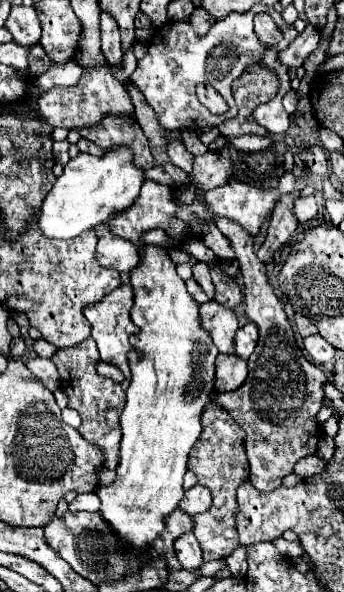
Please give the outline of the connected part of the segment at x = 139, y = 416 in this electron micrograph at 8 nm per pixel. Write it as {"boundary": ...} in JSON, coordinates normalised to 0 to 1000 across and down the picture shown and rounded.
{"boundary":[[[419,417],[407,424],[407,444],[378,458],[378,481],[390,485],[390,519],[378,525],[384,546],[407,556],[378,579],[395,593],[372,596],[375,620],[384,627],[378,654],[366,660],[366,688],[349,701],[355,752],[349,752],[349,785],[337,792],[337,813],[314,823],[285,823],[273,833],[291,840],[291,870],[337,897],[343,907],[378,924],[378,934],[407,934],[430,924],[477,894],[477,870],[506,863],[535,840],[529,806],[541,799],[547,765],[581,738],[587,718],[581,704],[605,667],[616,664],[628,586],[616,586],[610,566],[581,552],[576,512],[541,492],[535,471],[512,461],[512,448],[494,441],[488,427],[459,424],[459,417]]]}

